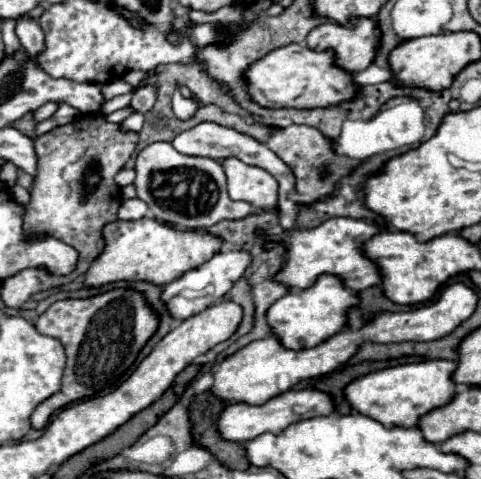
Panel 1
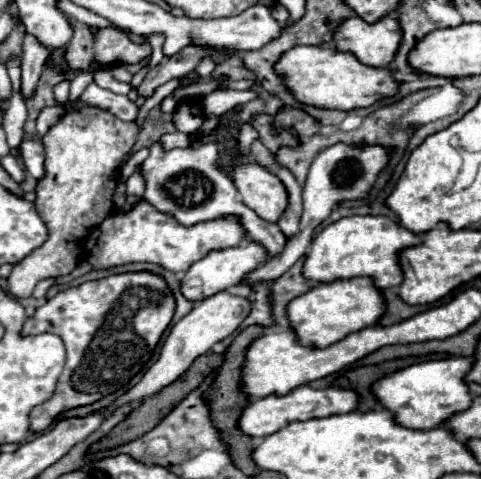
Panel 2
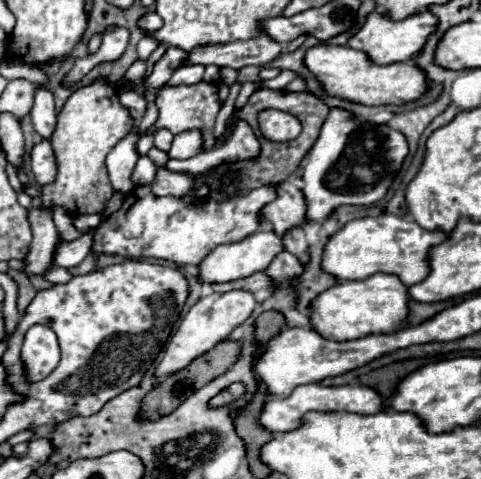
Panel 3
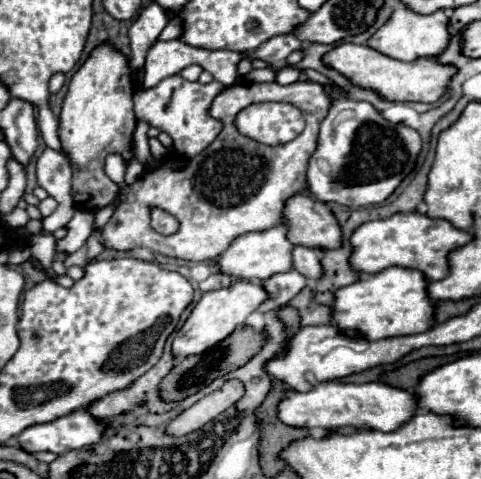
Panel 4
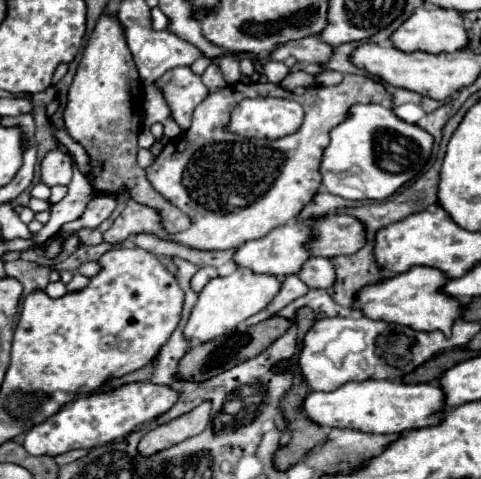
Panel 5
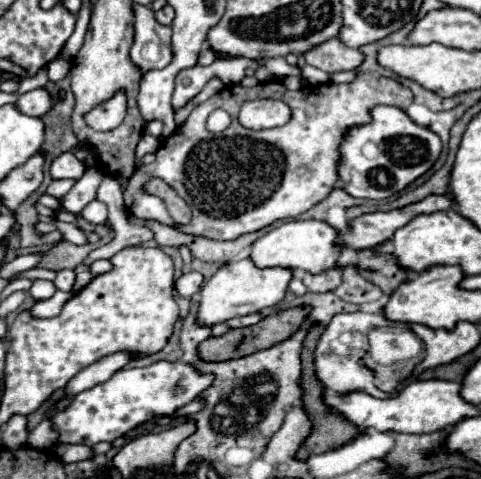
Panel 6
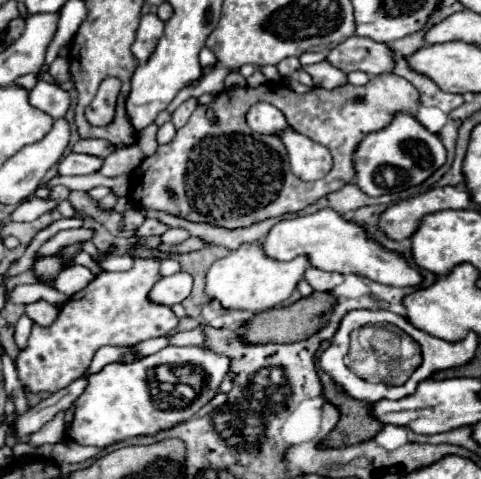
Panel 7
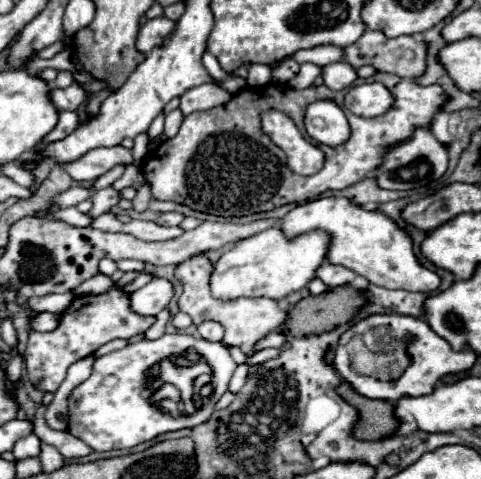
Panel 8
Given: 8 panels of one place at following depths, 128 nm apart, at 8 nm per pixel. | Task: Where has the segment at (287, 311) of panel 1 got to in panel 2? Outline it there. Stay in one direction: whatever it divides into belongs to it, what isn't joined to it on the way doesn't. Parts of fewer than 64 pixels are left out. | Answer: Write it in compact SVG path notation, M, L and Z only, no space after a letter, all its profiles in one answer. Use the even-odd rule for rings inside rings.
M348 278L316 284L304 296L298 296L288 304L288 318L294 332L300 336L300 344L316 344L316 348L326 348L352 332L378 326L384 312L386 300L372 278Z

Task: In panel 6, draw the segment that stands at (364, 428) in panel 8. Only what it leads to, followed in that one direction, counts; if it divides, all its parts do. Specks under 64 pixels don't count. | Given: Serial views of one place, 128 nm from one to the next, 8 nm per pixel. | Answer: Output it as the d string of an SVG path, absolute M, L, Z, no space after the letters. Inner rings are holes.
M314 326L306 340L304 340L304 350L302 350L302 388L304 388L304 408L306 412L310 414L312 418L312 432L310 436L304 440L304 444L300 446L300 450L296 452L296 458L300 460L306 460L314 454L322 454L322 452L328 452L328 450L334 450L334 448L340 448L352 440L356 440L358 436L362 436L362 432L352 424L348 422L344 416L336 414L326 402L324 402L324 386L320 384L320 380L316 378L316 366L314 366L314 348L316 348L316 342L318 338L322 336L324 328L322 326Z

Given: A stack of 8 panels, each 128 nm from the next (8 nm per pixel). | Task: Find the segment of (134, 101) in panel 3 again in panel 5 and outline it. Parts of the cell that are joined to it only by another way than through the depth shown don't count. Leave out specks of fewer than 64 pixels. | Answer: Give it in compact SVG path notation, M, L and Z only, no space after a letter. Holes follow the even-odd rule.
M190 66L172 68L158 80L158 88L164 92L172 118L182 130L188 130L194 108L208 96L202 76L192 72ZM256 98L234 108L230 128L240 136L273 140L296 132L303 119L304 110L296 100Z

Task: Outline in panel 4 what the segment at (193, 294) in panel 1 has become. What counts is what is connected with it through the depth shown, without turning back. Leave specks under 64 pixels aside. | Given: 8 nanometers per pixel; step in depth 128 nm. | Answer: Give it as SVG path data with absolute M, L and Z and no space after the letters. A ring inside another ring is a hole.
M278 224L270 230L264 232L252 232L252 234L244 234L240 238L236 238L230 248L220 254L218 258L218 268L220 272L234 276L234 278L242 278L242 280L266 280L268 276L276 274L276 272L288 272L292 270L292 250L294 246L290 244L290 240L286 238L288 234L288 226L286 224Z

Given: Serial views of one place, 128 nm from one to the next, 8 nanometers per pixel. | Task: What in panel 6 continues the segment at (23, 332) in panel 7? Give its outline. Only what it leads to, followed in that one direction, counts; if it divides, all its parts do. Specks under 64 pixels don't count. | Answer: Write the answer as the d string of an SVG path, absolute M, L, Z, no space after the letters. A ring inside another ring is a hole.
M58 290L50 300L36 302L36 304L32 306L30 314L32 314L34 318L54 318L54 316L60 314L62 306L64 306L70 298L72 298L70 292L60 292L60 290Z

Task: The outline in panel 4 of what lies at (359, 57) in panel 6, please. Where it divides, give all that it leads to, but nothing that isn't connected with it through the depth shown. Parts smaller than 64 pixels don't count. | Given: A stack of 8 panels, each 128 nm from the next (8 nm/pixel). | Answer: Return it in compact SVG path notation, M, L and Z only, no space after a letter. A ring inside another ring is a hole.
M284 34L284 36L274 36L270 40L266 40L264 44L260 44L260 48L252 50L250 56L258 56L262 60L266 60L268 64L272 62L282 62L288 58L288 54L296 52L296 50L306 50L304 42L298 40L294 34Z

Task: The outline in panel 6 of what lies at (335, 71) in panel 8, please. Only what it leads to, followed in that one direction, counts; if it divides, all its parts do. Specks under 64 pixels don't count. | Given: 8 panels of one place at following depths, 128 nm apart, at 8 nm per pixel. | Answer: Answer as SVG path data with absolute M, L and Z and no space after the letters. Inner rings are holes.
M276 58L276 60L260 60L262 68L256 70L256 78L260 82L264 82L270 74L280 74L280 76L300 76L300 68L298 66L290 66L286 64L284 58Z

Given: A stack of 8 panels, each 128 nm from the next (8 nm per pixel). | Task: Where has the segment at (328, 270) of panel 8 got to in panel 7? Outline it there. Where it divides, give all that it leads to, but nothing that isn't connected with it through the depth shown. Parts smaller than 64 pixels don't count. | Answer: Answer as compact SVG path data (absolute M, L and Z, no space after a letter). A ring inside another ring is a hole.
M310 266L304 274L304 278L308 280L308 284L314 288L314 290L320 290L320 292L332 292L336 286L342 284L344 276L338 274L338 272L324 272L320 268L314 268Z

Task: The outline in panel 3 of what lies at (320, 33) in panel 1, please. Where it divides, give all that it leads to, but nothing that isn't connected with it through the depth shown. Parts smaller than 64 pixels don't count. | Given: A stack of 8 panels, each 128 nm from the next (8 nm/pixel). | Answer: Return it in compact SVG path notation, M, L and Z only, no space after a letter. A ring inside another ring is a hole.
M378 8L372 14L368 14L366 24L362 26L362 30L356 36L350 38L348 46L366 52L370 56L370 60L376 64L406 62L406 60L416 58L422 52L426 40L436 32L436 26L438 26L438 16L434 16L430 10L424 10L424 12L410 16L406 20L392 20L386 14L386 10Z

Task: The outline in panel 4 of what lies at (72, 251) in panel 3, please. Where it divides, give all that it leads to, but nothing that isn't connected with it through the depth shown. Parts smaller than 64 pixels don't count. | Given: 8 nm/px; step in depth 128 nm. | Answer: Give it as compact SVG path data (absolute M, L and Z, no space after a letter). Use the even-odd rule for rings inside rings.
M110 154L106 158L106 174L116 182L120 184L120 188L124 188L124 174L126 174L126 164L122 160L122 156L116 156L116 154ZM114 202L114 204L110 204L110 206L106 206L106 208L100 208L98 212L96 212L96 220L94 220L94 230L96 228L102 228L108 220L110 220L110 216L114 214L114 210L116 210L116 206L118 206L118 202Z

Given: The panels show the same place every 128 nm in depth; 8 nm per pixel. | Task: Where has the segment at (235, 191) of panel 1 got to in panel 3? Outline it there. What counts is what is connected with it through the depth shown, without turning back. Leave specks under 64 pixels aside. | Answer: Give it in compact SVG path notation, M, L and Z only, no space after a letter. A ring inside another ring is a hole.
M282 182L278 184L278 198L270 204L264 206L262 218L272 224L272 230L278 236L284 236L292 228L300 228L308 224L306 210L308 202L292 182Z

